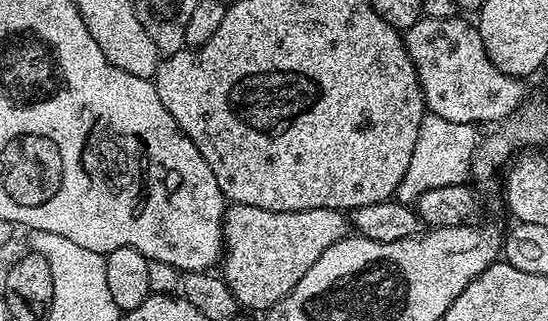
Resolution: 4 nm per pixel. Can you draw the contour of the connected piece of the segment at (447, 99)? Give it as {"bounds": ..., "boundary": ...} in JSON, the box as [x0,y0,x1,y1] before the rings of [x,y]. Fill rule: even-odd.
{"bounds":[403,16,525,126],"boundary":[[[424,16],[416,20],[414,26],[410,26],[403,33],[408,57],[414,62],[414,70],[420,79],[425,109],[431,115],[446,118],[446,122],[483,126],[483,124],[491,125],[493,122],[505,120],[513,112],[521,111],[525,103],[523,102],[525,81],[510,74],[502,74],[502,70],[498,70],[498,66],[494,66],[494,62],[490,62],[486,54],[486,46],[480,37],[479,27],[475,23],[467,24],[460,19],[443,20]]]}

